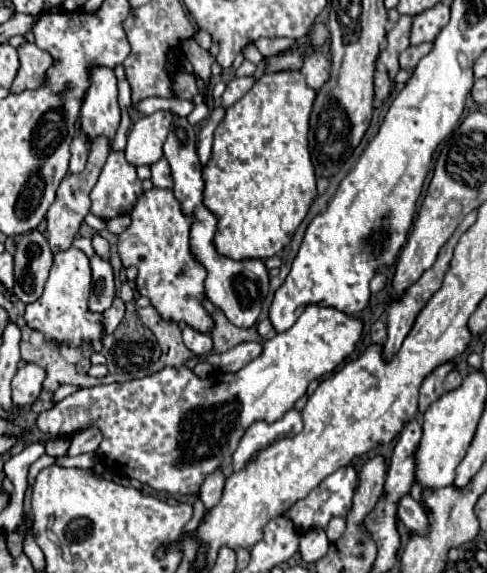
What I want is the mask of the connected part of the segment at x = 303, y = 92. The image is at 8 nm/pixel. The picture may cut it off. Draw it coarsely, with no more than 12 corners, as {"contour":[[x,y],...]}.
{"contour":[[267,72],[203,168],[213,244],[271,258],[317,196],[315,90]]}

